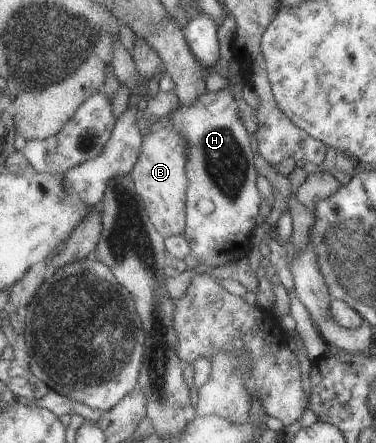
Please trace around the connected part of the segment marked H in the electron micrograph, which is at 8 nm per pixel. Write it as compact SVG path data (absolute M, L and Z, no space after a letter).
M223 88L219 92L201 94L191 106L179 105L171 114L177 132L188 143L187 164L185 166L188 188L186 193L185 238L191 247L191 254L201 265L230 267L235 261L241 263L252 251L252 234L256 228L257 214L261 206L261 196L257 189L257 170L255 169L255 147L253 135L246 131L237 114L238 108L234 92Z

